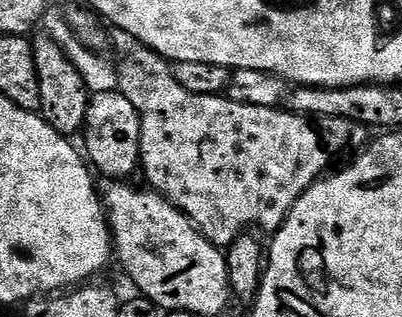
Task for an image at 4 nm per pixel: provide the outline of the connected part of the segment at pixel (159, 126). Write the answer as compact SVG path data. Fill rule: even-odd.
M136 46L124 61L121 59L118 71L118 90L140 115L142 173L155 191L167 198L175 208L185 212L192 219L193 226L221 250L227 249L229 244L252 230L255 224L265 228L268 234L274 234L283 226L294 202L302 198L310 185L315 184L333 166L339 165L339 160L347 152L355 153L363 149L370 140L369 129L355 120L302 116L280 106L250 106L234 102L224 94L192 94L178 82L169 61L143 46Z

